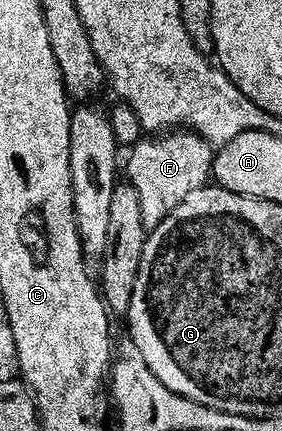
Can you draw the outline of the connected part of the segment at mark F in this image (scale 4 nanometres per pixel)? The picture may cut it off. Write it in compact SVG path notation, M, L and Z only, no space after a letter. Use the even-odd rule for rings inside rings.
M176 131L146 140L150 141L133 151L126 177L139 193L143 226L151 233L180 203L207 186L215 154L209 142L190 131Z

